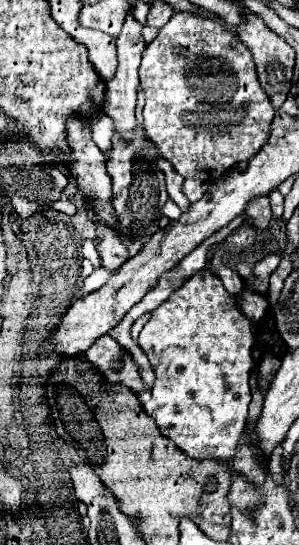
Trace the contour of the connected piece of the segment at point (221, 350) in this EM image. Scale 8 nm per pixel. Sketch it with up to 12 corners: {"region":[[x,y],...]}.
{"region":[[212,271],[140,331],[144,409],[196,461],[232,463],[252,321]]}

